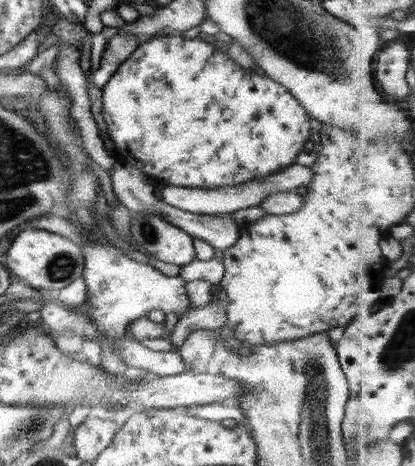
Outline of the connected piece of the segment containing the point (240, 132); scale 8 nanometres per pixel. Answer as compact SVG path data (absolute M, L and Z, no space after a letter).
M161 34L139 43L139 46L118 66L103 91L103 118L107 124L107 134L110 142L114 144L113 151L117 161L123 165L130 165L139 169L142 173L154 179L157 183L165 183L173 186L185 186L191 188L223 188L223 186L237 186L249 180L256 180L265 176L271 176L287 166L296 162L296 158L305 148L305 142L309 140L311 122L305 107L299 103L295 96L291 95L285 86L269 78L267 75L259 75L253 69L245 69L239 63L233 61L228 53L213 46L209 42L195 38L185 38L181 34Z

